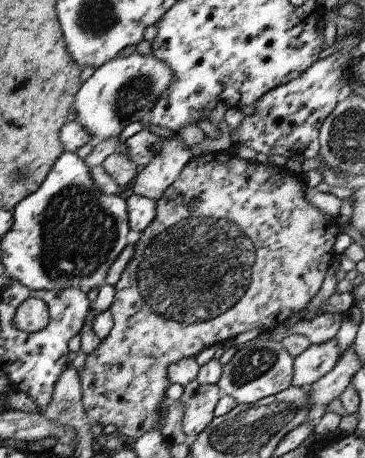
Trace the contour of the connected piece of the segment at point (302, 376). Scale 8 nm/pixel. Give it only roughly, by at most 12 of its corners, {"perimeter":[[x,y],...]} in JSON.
{"perimeter":[[337,341],[311,344],[294,359],[295,387],[309,387],[337,365]]}

